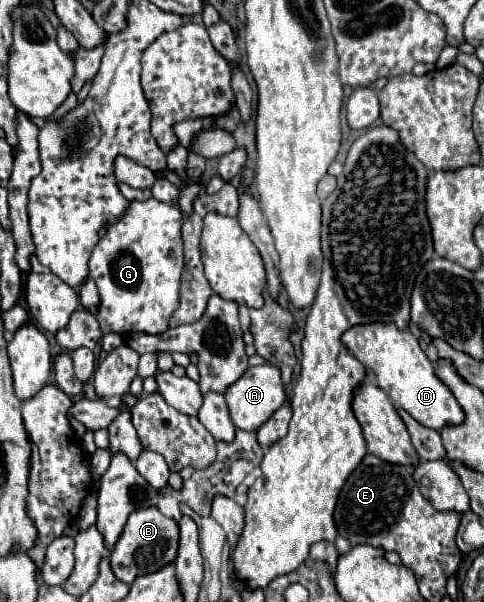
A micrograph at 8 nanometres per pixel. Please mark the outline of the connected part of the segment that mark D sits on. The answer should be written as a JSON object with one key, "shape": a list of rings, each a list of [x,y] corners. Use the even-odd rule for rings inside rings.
{"shape":[[[369,323],[351,327],[343,333],[343,343],[349,351],[375,373],[379,387],[391,397],[397,409],[405,409],[423,427],[441,431],[447,425],[461,425],[465,413],[457,403],[451,389],[437,377],[433,363],[419,347],[417,337],[411,331],[401,331],[393,323]]]}

